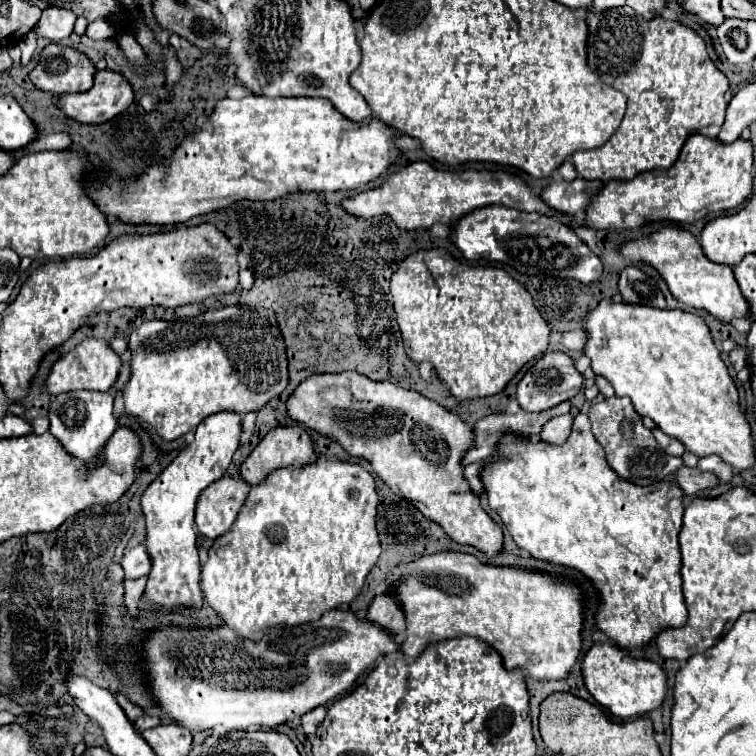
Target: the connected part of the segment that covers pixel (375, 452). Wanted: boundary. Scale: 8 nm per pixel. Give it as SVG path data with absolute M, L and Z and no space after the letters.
M358 372L312 374L290 394L288 416L320 434L336 438L352 456L366 458L382 482L438 522L458 544L470 544L486 556L502 548L502 530L482 510L462 476L460 458L472 446L472 430L440 404L392 382L374 382Z

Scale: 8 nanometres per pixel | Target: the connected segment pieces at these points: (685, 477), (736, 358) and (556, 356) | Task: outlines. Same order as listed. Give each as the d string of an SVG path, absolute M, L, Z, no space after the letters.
M682 466L676 472L676 482L684 490L684 494L696 494L696 492L700 492L704 488L712 488L718 482L718 478L712 472L700 472L696 468Z
M742 346L734 348L734 350L730 352L730 362L732 362L732 366L736 368L736 372L740 372L740 370L744 368L744 364L746 364L746 348L742 348Z
M552 352L552 354L544 354L540 360L536 360L528 368L524 378L518 382L516 398L518 398L522 410L542 412L542 410L548 410L548 408L576 396L580 386L582 386L582 374L576 370L572 358L566 356L564 352Z

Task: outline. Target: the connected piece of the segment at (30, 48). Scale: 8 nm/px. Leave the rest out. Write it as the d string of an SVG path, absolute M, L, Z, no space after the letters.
M30 30L18 44L21 54L21 65L29 64L32 55L37 47L37 34L34 30Z

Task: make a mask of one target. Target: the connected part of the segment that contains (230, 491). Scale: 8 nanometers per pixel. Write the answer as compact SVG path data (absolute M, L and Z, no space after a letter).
M224 476L210 484L200 494L196 504L198 532L212 540L222 536L236 520L236 514L246 502L250 488L252 486L248 486L242 478L232 476Z

